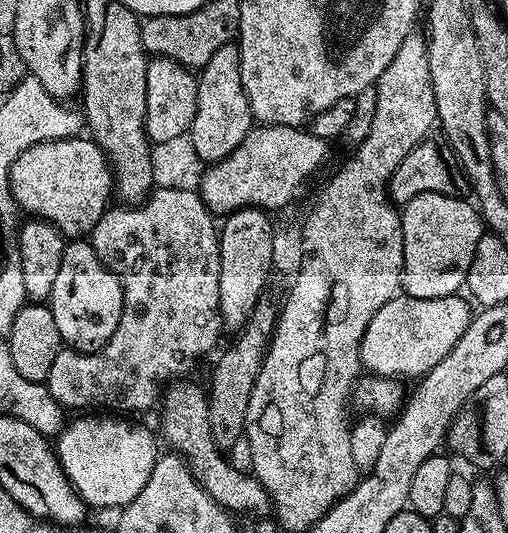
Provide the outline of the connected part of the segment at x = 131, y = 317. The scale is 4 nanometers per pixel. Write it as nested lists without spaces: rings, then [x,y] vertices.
[[[169,187],[167,189],[159,188],[148,194],[147,197],[138,204],[119,204],[119,207],[117,207],[116,210],[114,210],[114,208],[108,208],[104,210],[103,215],[101,216],[101,220],[97,220],[97,224],[91,230],[89,241],[91,243],[91,247],[93,248],[93,252],[97,252],[97,256],[101,260],[101,264],[105,268],[112,270],[112,272],[114,272],[114,274],[119,277],[120,284],[123,285],[123,311],[121,312],[121,320],[117,324],[117,328],[113,332],[111,339],[109,339],[109,341],[107,341],[106,344],[104,344],[99,350],[94,350],[91,354],[84,354],[82,352],[76,353],[74,355],[75,362],[67,362],[66,353],[60,352],[60,354],[58,354],[53,360],[53,368],[49,368],[49,376],[47,377],[45,385],[48,392],[53,396],[53,400],[57,400],[59,405],[66,408],[68,411],[79,410],[75,412],[83,412],[86,411],[83,410],[86,408],[86,406],[104,406],[104,408],[107,409],[104,411],[107,412],[127,412],[123,410],[147,410],[151,405],[154,404],[155,401],[158,400],[158,398],[160,401],[161,390],[159,394],[159,385],[161,385],[162,382],[168,381],[167,383],[170,383],[172,380],[178,379],[180,376],[190,375],[187,373],[189,373],[190,370],[194,368],[195,361],[197,361],[198,358],[202,356],[202,354],[209,353],[210,350],[213,349],[214,346],[219,342],[219,330],[221,331],[221,319],[219,316],[219,289],[217,288],[217,280],[219,279],[219,230],[217,229],[216,219],[213,217],[211,211],[208,210],[206,204],[203,202],[203,198],[194,189],[179,189],[177,187]]]

